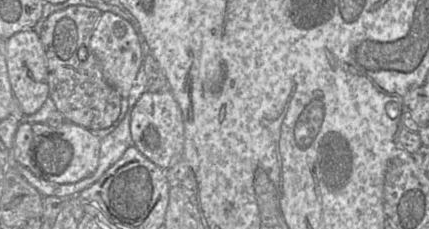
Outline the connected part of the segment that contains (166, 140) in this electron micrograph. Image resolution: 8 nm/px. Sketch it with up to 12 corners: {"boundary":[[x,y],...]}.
{"boundary":[[172,91],[132,108],[133,146],[163,170],[183,157],[184,122]]}

